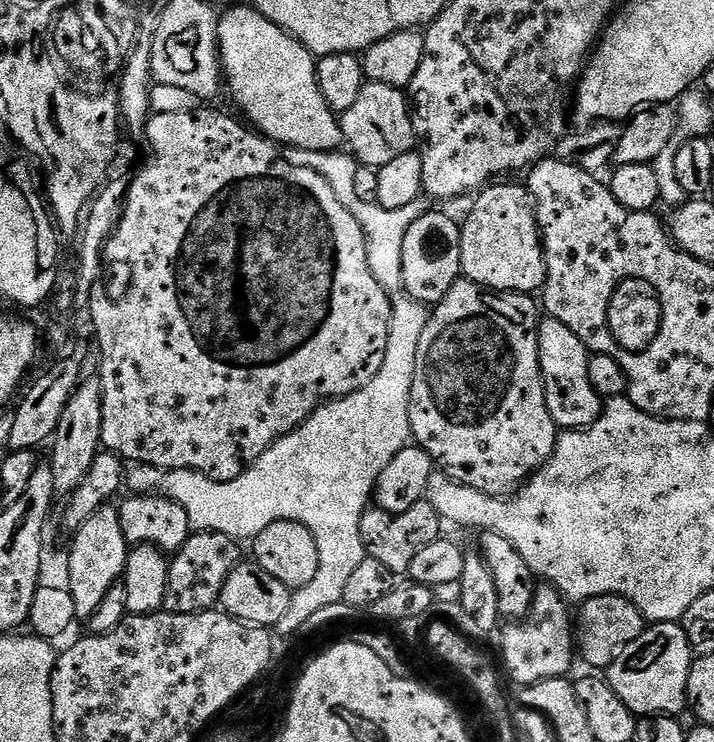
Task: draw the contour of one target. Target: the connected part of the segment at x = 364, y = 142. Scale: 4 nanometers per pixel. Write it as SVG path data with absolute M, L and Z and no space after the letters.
M365 83L354 106L339 117L340 135L347 151L365 168L379 170L414 148L414 112L401 89L385 84Z

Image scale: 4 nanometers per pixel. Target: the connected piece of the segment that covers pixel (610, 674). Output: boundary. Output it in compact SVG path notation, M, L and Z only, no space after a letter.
M656 622L645 627L644 633L634 642L630 642L622 651L616 655L616 661L606 669L606 679L608 685L626 702L626 706L637 717L646 716L675 716L685 711L688 704L688 679L694 653L683 627L676 622Z

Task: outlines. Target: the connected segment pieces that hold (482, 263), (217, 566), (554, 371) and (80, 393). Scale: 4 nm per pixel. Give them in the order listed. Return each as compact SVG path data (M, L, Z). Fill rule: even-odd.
M504 182L485 187L475 197L477 200L473 202L468 217L462 220L460 266L463 275L494 292L539 293L548 271L544 241L536 221L536 209L532 207L532 195L523 183L500 183Z
M197 532L171 557L166 578L166 598L163 611L173 614L198 614L215 609L220 603L223 584L236 565L241 563L241 545L221 532Z
M551 318L541 319L538 330L540 373L542 386L546 390L546 410L550 410L550 418L557 429L589 428L600 417L602 398L590 382L589 355L588 348L580 341L578 334L570 330L570 326L562 326L562 322Z
M81 379L76 393L66 402L66 410L62 410L62 418L58 418L56 433L52 435L50 463L54 474L54 486L57 493L70 494L84 481L90 468L94 466L94 458L102 451L102 386L99 379Z

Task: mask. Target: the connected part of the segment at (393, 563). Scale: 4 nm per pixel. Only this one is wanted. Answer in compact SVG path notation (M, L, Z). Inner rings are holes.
M427 499L419 500L410 510L402 510L402 514L390 514L375 506L365 508L360 519L360 533L365 556L374 558L374 562L382 562L386 570L394 574L407 574L414 562L414 557L430 546L430 542L441 539L442 521L438 510L430 506Z

